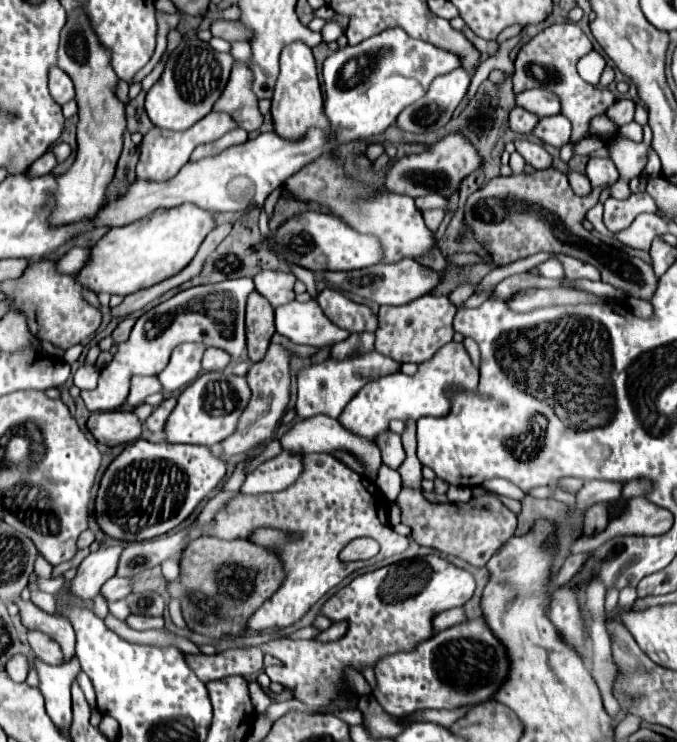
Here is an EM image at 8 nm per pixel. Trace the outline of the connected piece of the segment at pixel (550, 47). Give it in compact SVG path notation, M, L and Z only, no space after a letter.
M570 22L554 24L542 30L536 38L532 38L528 44L520 48L512 72L514 94L520 94L530 88L546 88L558 94L562 104L562 114L572 122L572 142L582 140L584 134L590 130L592 118L604 114L616 102L616 96L610 90L598 90L596 86L590 86L580 78L576 64L590 50L592 50L592 42L580 30L578 24L570 24Z

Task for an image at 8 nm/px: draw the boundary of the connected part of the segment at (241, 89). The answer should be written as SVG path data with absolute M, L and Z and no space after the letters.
M238 60L234 62L230 80L218 104L214 104L214 110L230 114L238 122L238 126L244 128L246 132L258 130L262 126L264 116L260 114L258 98L254 98L254 92L252 92L252 72L248 64Z

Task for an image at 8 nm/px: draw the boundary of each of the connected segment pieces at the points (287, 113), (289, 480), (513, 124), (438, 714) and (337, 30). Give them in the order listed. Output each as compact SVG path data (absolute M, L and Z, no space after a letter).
M302 42L288 44L280 56L280 76L272 98L274 132L278 136L284 136L284 140L300 140L300 136L304 136L310 128L322 128L324 132L330 132L330 122L326 120L322 108L324 108L324 100L316 76L316 62L312 50L306 48L306 44Z
M284 450L280 456L261 463L252 473L247 475L242 486L246 494L264 494L264 492L280 492L286 490L302 472L302 454L290 454Z
M514 108L508 116L508 124L510 124L510 130L512 132L518 132L518 134L530 134L532 128L536 126L538 122L538 116L522 110L522 108Z
M458 708L458 712L446 712L446 710L422 710L412 714L414 720L426 720L426 722L434 722L434 724L442 724L442 726L450 726L454 724L454 720L462 718L468 712L468 708Z
M330 20L330 22L324 24L321 35L324 38L324 42L334 42L334 40L338 40L338 36L342 36L342 28L338 26L336 20Z

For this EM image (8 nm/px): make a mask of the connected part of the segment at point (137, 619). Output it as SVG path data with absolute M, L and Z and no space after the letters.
M128 616L126 624L134 630L150 630L150 628L164 628L164 618L154 616Z

